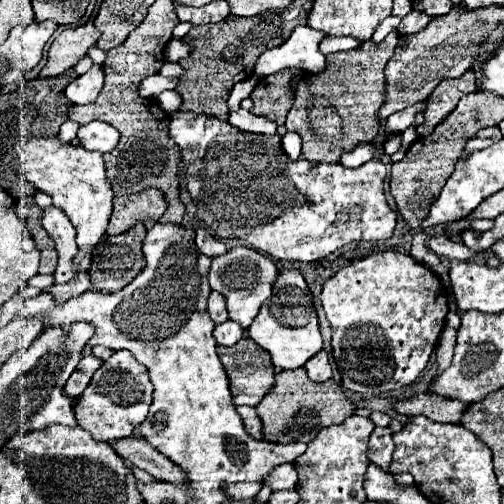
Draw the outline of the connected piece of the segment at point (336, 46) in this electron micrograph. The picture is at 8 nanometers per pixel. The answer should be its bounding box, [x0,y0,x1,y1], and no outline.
[319,36,360,56]

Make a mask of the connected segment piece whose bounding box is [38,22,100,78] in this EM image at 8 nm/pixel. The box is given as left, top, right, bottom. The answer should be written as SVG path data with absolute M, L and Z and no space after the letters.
M84 24L78 28L68 28L50 46L50 56L38 78L54 78L64 74L68 68L74 68L88 52L90 46L96 44L100 32L94 24Z

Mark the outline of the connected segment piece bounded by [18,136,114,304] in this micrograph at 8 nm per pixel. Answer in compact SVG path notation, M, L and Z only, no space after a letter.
M28 138L26 144L18 150L18 162L22 174L42 192L46 192L54 206L62 208L70 222L76 228L76 244L78 254L74 256L76 276L66 284L52 284L42 290L54 296L56 304L64 304L70 298L76 298L90 290L90 264L96 246L106 234L106 224L112 212L112 190L106 180L106 168L100 152L86 152L82 146L58 144L58 138Z

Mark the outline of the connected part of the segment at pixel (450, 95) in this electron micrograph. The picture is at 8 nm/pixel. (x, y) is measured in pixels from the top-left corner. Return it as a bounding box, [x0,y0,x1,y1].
[416,70,476,136]

